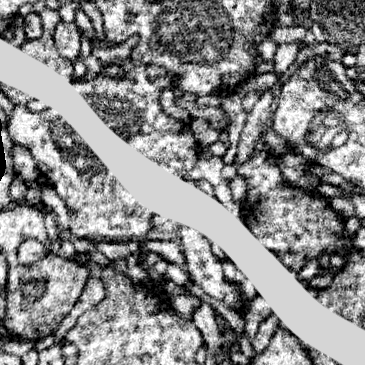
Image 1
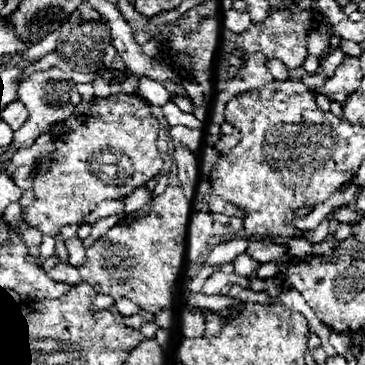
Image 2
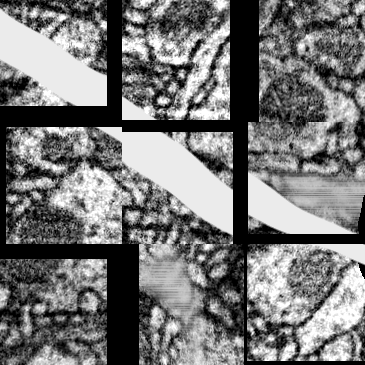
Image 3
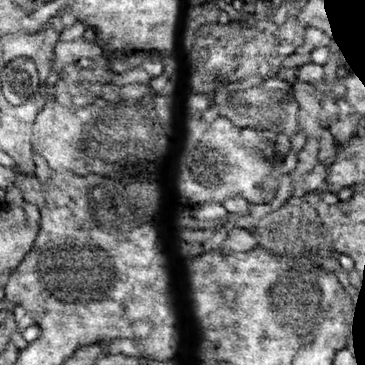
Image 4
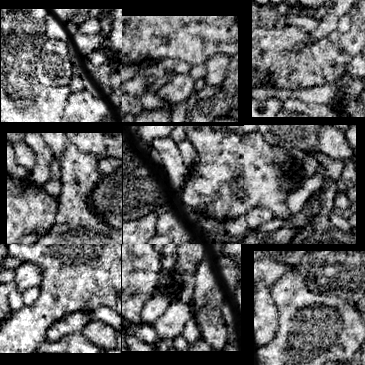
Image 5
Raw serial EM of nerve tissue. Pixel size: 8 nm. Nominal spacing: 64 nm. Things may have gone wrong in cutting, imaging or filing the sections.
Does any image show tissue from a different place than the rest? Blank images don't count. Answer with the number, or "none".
none

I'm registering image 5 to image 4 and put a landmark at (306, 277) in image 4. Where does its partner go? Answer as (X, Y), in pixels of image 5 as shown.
(333, 303)

